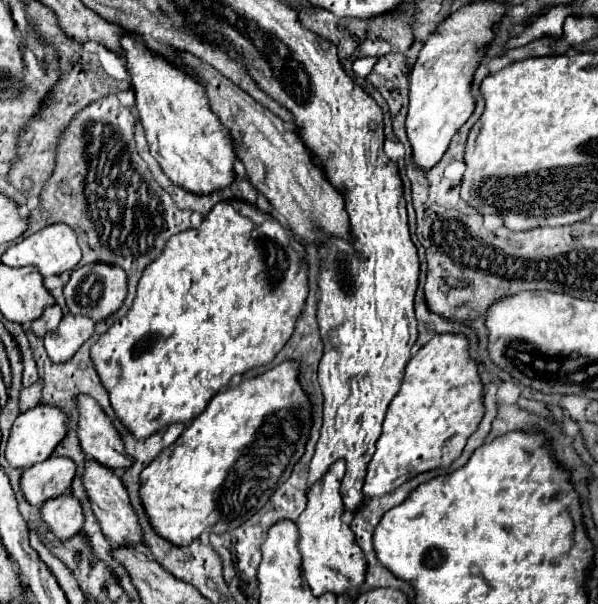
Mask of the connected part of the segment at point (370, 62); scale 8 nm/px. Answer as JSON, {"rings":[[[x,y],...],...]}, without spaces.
{"rings":[[[359,58],[359,60],[355,60],[353,70],[355,70],[355,74],[357,74],[359,78],[365,78],[365,76],[373,70],[375,64],[377,64],[377,58]]]}

